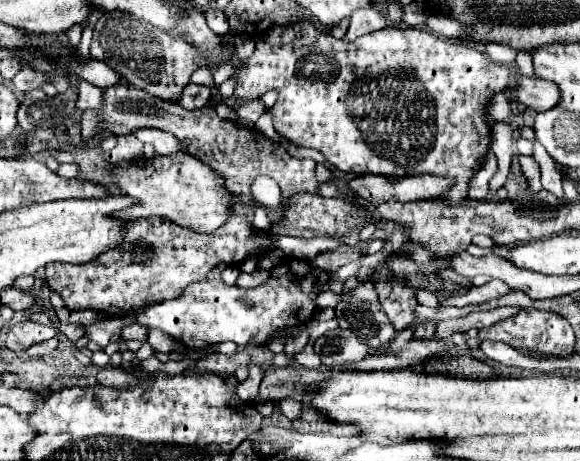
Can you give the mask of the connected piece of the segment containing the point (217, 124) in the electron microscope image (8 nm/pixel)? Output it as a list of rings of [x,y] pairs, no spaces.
[[[113,85],[113,87],[109,87],[109,89],[103,91],[103,107],[99,111],[87,109],[87,111],[83,111],[83,117],[81,117],[81,135],[83,135],[83,139],[91,139],[93,135],[103,133],[103,131],[109,131],[113,135],[129,135],[133,129],[141,129],[141,127],[155,127],[155,129],[169,131],[175,137],[179,137],[179,141],[183,145],[183,151],[189,153],[189,155],[193,155],[193,157],[197,157],[201,163],[209,165],[223,179],[223,185],[225,185],[225,189],[229,193],[251,195],[251,189],[249,189],[251,187],[251,181],[259,173],[265,173],[265,175],[273,177],[279,183],[281,195],[283,195],[283,205],[287,203],[287,199],[291,195],[295,195],[299,191],[317,193],[317,185],[319,185],[319,181],[315,177],[315,165],[317,163],[313,159],[297,159],[297,157],[291,157],[283,147],[273,145],[259,131],[255,131],[251,127],[245,127],[245,125],[239,125],[239,123],[233,123],[233,121],[225,121],[211,107],[197,109],[197,111],[187,111],[181,105],[173,105],[173,103],[167,103],[163,99],[153,99],[153,95],[149,95],[147,91],[135,89],[135,87],[129,87],[129,85]]]

